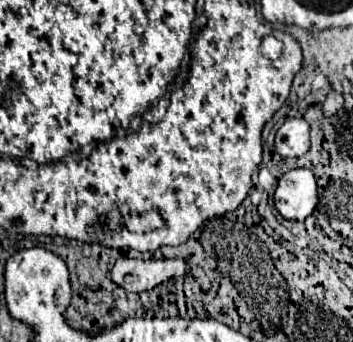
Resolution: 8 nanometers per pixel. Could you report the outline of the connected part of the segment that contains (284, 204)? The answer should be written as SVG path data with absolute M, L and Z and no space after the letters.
M293 168L281 176L275 190L275 206L283 218L305 220L317 202L317 182L311 170Z

